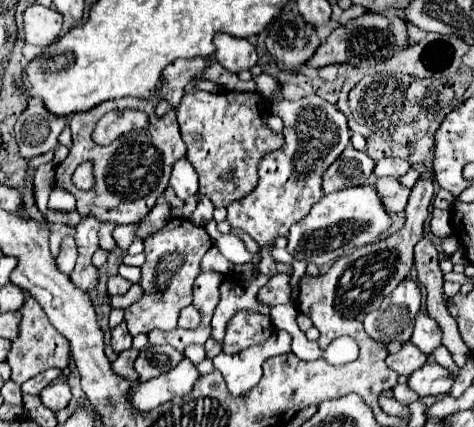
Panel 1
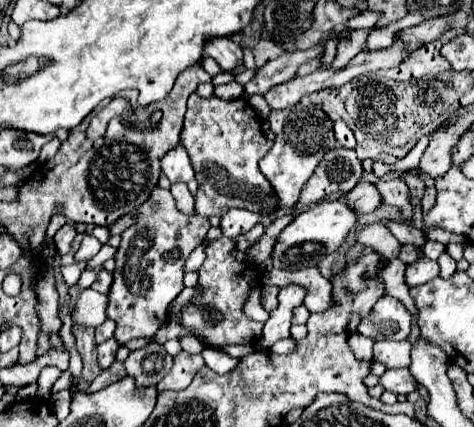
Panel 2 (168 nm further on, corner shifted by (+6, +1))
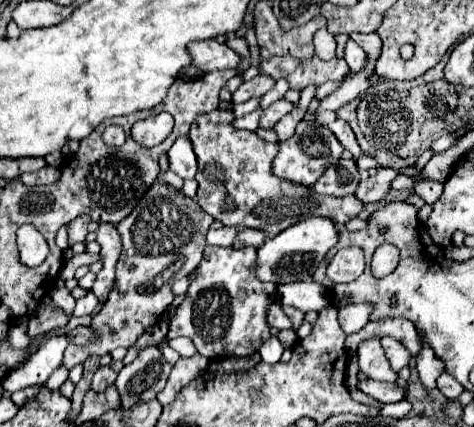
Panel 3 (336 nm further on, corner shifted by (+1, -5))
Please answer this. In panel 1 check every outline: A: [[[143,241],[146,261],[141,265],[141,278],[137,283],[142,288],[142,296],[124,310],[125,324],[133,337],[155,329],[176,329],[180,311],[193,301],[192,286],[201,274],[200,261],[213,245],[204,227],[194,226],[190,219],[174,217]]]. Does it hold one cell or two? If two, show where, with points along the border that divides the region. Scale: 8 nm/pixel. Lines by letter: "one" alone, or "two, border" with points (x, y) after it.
A: one

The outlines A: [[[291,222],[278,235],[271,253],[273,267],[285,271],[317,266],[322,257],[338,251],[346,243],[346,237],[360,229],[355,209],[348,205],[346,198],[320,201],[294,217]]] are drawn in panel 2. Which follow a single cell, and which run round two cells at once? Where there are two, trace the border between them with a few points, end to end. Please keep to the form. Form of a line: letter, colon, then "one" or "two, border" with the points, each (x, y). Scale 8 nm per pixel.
A: one

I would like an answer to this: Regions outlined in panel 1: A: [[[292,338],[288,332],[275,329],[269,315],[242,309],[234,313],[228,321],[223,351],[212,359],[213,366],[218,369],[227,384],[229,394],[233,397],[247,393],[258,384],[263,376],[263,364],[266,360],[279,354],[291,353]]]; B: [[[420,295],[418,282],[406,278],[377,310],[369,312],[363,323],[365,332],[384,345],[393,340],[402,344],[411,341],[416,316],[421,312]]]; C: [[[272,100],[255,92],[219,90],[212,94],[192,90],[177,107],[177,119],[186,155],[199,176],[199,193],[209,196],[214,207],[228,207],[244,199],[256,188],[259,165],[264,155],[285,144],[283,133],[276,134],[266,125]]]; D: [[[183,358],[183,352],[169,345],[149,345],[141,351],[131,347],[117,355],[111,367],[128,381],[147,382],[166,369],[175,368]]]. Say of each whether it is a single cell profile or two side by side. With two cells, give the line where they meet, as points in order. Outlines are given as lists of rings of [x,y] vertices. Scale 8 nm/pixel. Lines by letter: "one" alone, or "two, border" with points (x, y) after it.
A: two, border (275, 329), (270, 337), (258, 344), (235, 353), (223, 351)
B: one
C: one
D: two, border (139, 351), (134, 360), (134, 368), (139, 380)

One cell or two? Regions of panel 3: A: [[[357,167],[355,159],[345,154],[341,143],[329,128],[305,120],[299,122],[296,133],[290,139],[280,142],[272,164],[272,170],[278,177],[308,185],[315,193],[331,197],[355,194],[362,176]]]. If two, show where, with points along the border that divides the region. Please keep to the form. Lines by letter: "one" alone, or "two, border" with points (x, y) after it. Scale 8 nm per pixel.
A: two, border (345, 154), (331, 164), (313, 186)

